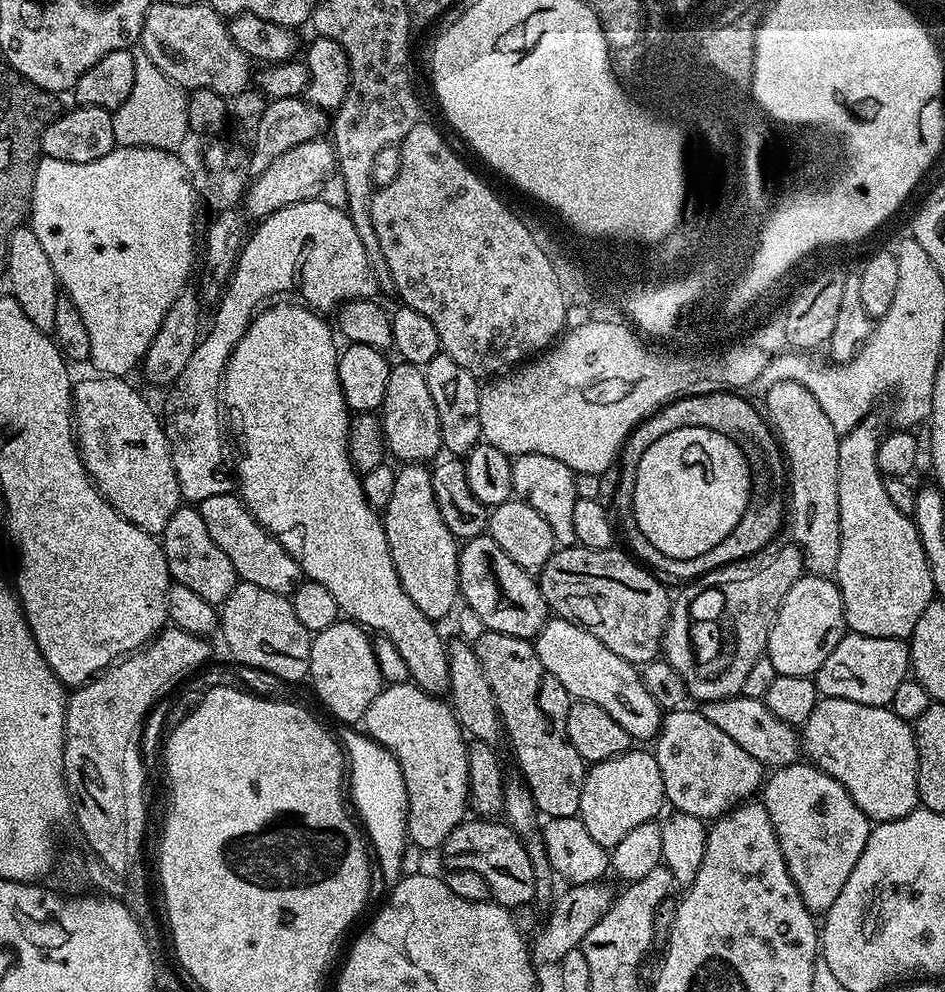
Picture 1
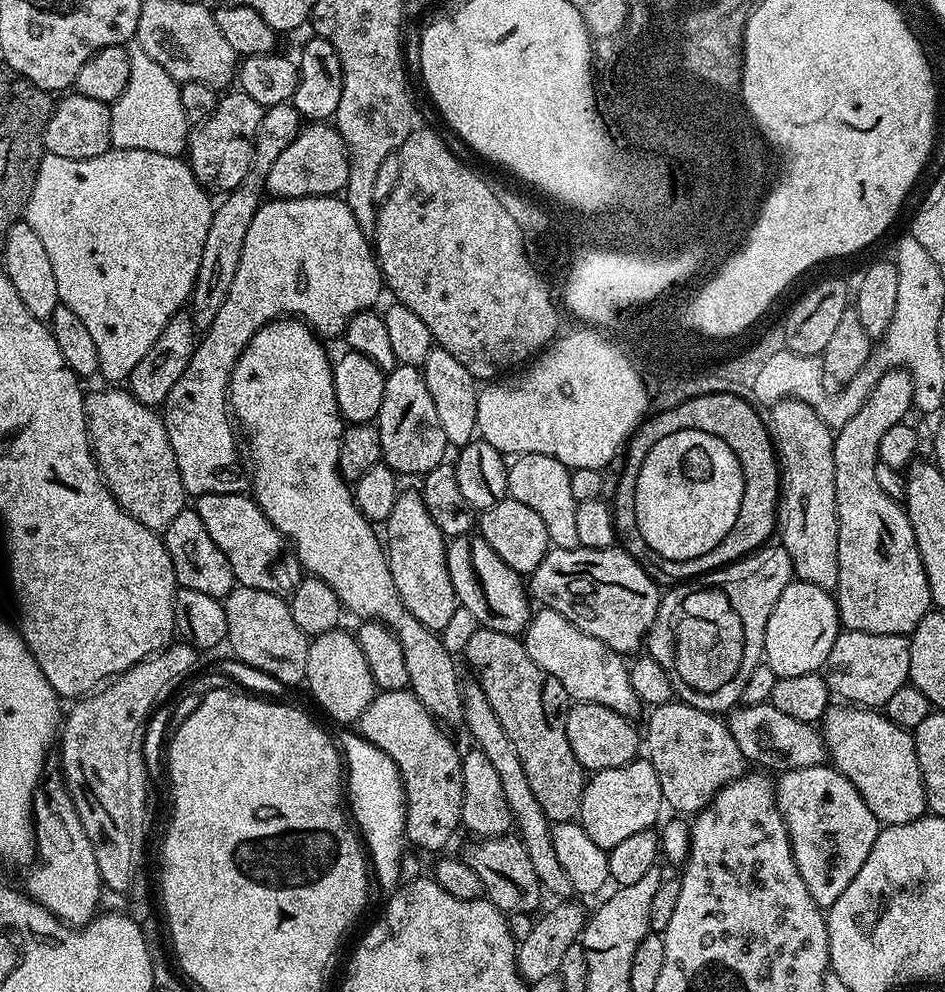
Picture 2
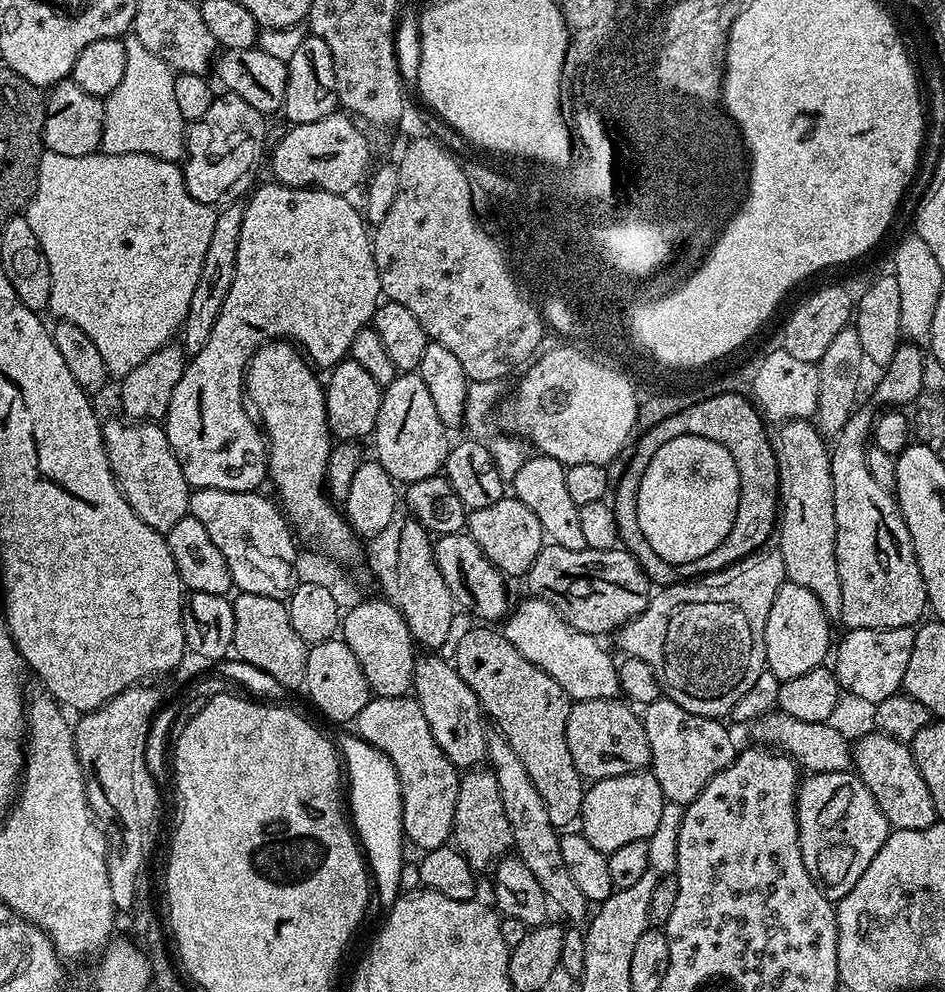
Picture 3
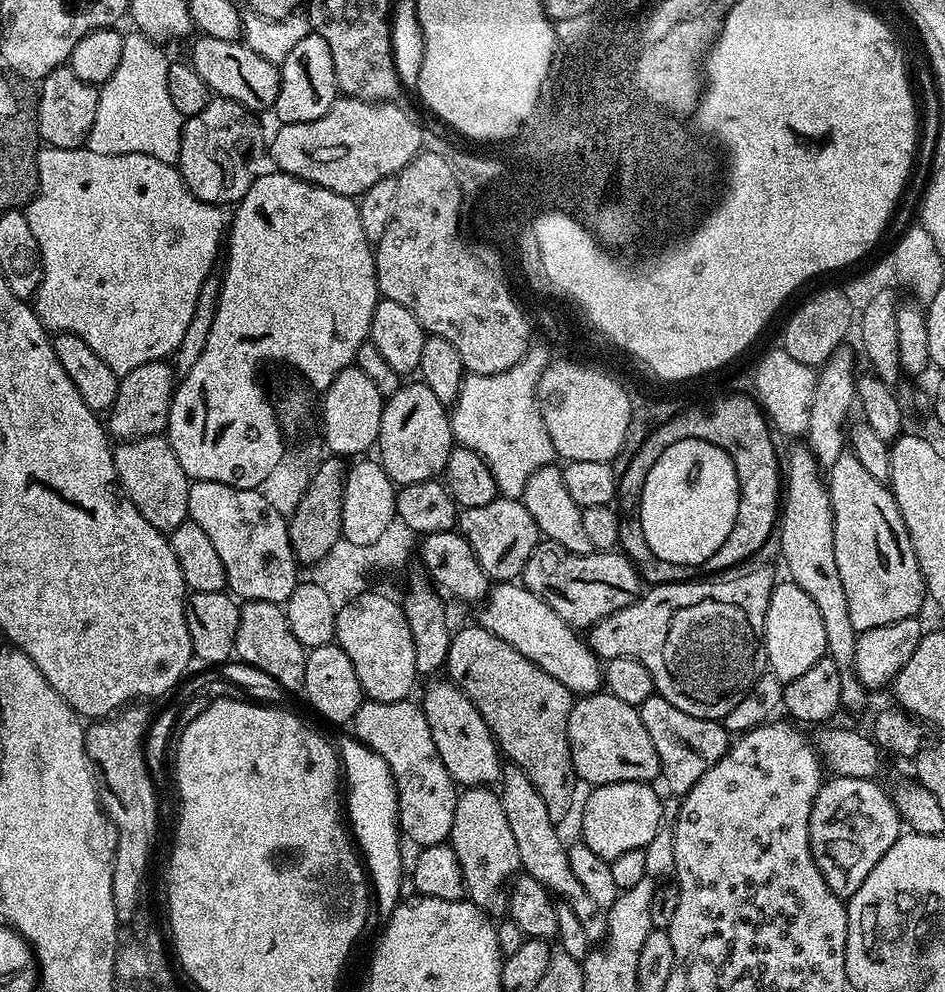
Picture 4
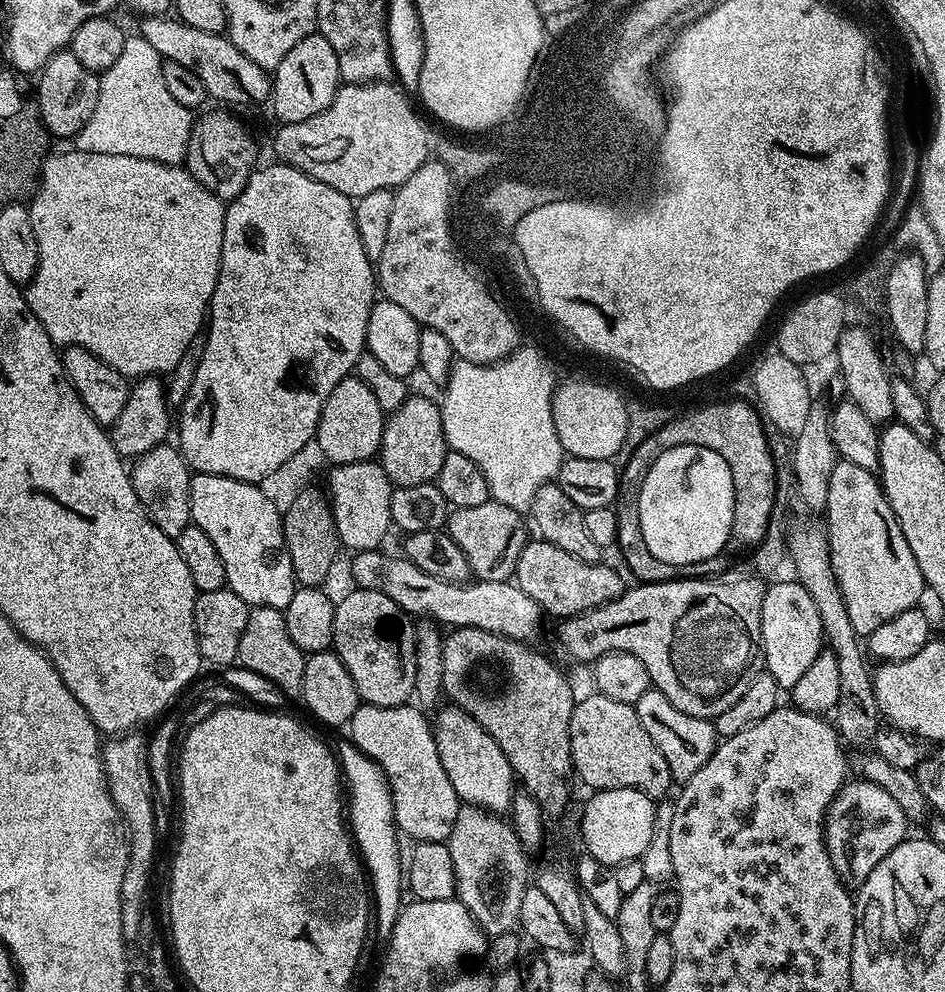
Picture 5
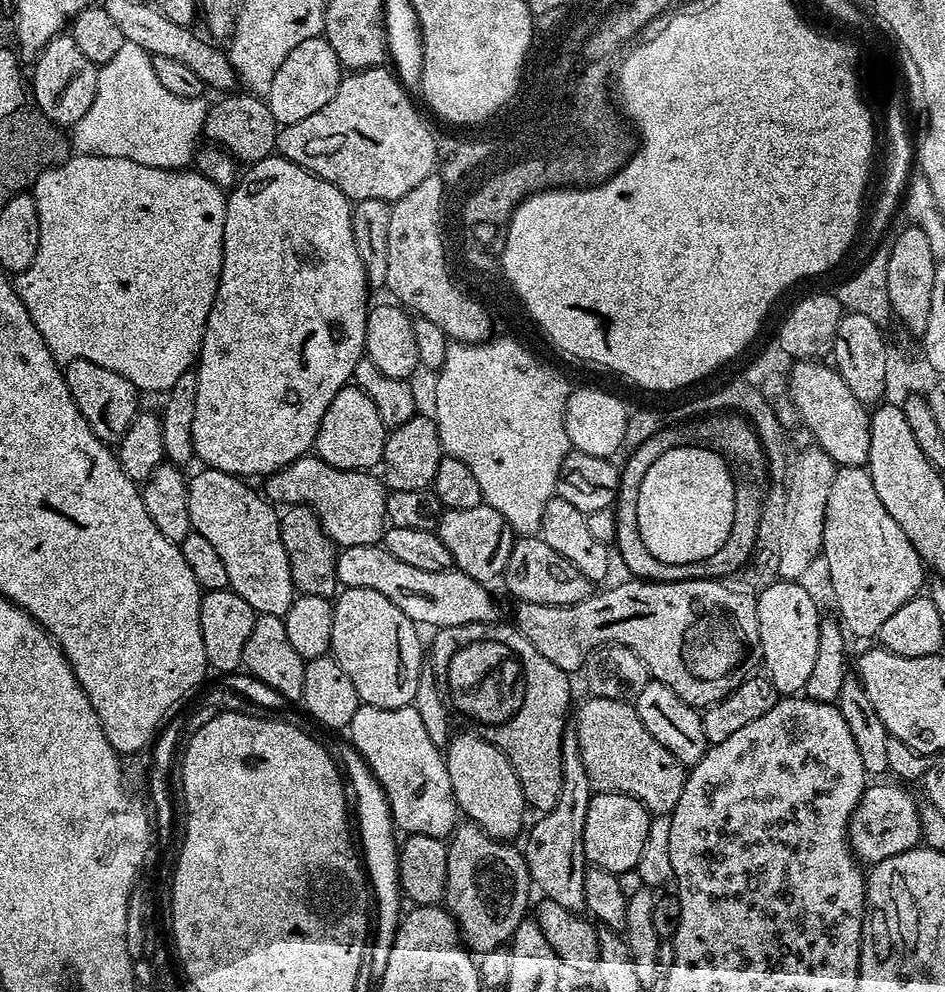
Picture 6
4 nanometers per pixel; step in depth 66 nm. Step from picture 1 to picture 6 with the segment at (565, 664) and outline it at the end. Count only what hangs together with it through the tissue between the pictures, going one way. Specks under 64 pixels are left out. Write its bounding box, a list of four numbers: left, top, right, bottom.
[336,544,497,630]

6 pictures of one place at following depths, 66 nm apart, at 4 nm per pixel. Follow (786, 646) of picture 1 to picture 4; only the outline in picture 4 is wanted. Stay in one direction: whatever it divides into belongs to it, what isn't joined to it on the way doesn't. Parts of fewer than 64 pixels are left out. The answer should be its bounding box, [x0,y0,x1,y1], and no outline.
[764,583,828,682]

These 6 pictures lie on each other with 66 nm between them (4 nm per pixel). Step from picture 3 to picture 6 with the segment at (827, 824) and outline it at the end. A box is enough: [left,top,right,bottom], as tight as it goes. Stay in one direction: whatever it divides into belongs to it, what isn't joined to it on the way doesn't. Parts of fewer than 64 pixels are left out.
[848,782,921,866]

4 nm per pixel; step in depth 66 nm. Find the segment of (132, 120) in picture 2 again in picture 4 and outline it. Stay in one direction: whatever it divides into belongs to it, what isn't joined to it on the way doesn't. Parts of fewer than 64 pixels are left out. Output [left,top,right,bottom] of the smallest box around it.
[86,30,185,163]

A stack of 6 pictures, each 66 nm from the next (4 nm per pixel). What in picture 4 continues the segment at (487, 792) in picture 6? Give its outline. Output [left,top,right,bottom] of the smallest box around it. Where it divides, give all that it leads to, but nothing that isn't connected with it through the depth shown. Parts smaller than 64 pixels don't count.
[422,679,502,788]

